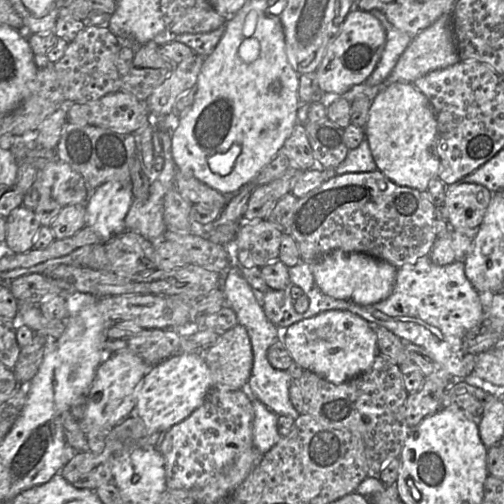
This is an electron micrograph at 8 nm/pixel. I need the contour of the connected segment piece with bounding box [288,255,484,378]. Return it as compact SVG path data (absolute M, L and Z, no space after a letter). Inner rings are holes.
M425 255L414 263L404 264L397 269L391 294L370 305L360 305L324 294L314 281L311 263L300 261L288 267L289 282L300 287L309 298L308 313L303 315L303 319L329 310L350 311L368 323L385 326L401 340L423 347L453 378L471 375L472 372L464 368L462 363L462 341L464 335L484 315L484 296L467 279L464 260L438 266L431 262L429 255Z

